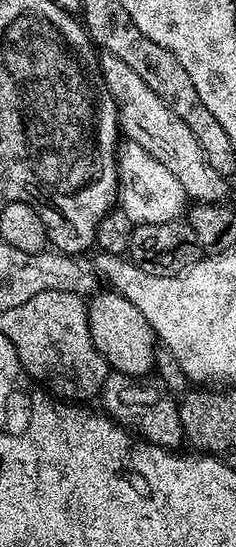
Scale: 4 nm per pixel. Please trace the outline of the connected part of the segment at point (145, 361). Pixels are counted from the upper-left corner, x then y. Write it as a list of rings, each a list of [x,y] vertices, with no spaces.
[[[97,292],[91,298],[93,301],[87,302],[88,326],[94,347],[117,373],[125,373],[131,377],[144,377],[148,372],[151,374],[158,338],[150,323],[146,323],[146,315],[142,315],[142,311],[138,311],[138,307],[134,307],[134,303],[130,303],[130,299],[126,299],[121,293],[107,292]]]

